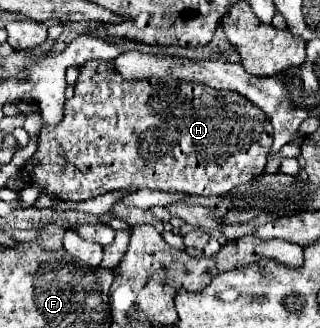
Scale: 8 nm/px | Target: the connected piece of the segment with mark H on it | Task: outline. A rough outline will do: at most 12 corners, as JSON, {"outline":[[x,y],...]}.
{"outline":[[80,66],[22,168],[82,202],[224,196],[272,126],[236,92]]}

